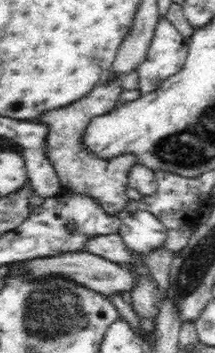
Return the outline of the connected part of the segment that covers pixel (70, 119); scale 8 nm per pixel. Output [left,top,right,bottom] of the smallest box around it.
[33,80,138,215]

